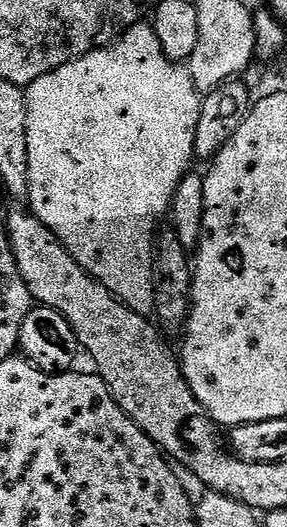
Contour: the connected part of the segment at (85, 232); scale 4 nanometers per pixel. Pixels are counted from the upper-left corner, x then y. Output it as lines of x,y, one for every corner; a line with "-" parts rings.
151,24
132,26
124,31
115,42
109,42
106,46
98,46
90,53
62,64
62,68
58,68
55,74
47,74
42,76
40,81
32,83
30,96
26,97
26,112
28,113
26,144
30,156
30,192
26,202
30,207
30,213
38,220
42,220
42,224
46,224
46,228
50,228
54,236
58,236
58,240
67,248
70,256
78,260
80,267
91,278
98,279
111,294
115,294
121,302
142,315
147,315
155,304
157,271
154,269
154,235
157,233
156,225
159,224
163,214
165,217
171,211
174,192
178,192
182,180
193,169
192,162
194,163
196,158
195,132
198,129
201,101
202,96
196,91
196,85
187,65
168,59
166,52
162,52
162,44
158,44
156,29

